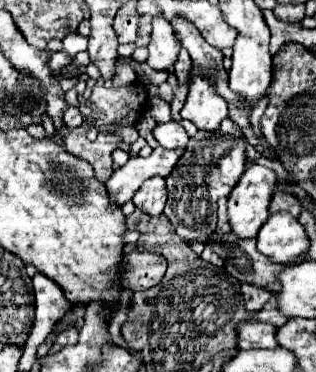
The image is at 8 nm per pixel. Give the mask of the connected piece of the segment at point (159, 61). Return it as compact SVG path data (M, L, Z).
M164 17L152 19L148 65L152 69L170 69L178 57L178 49L180 49L180 41L176 39L172 25Z

